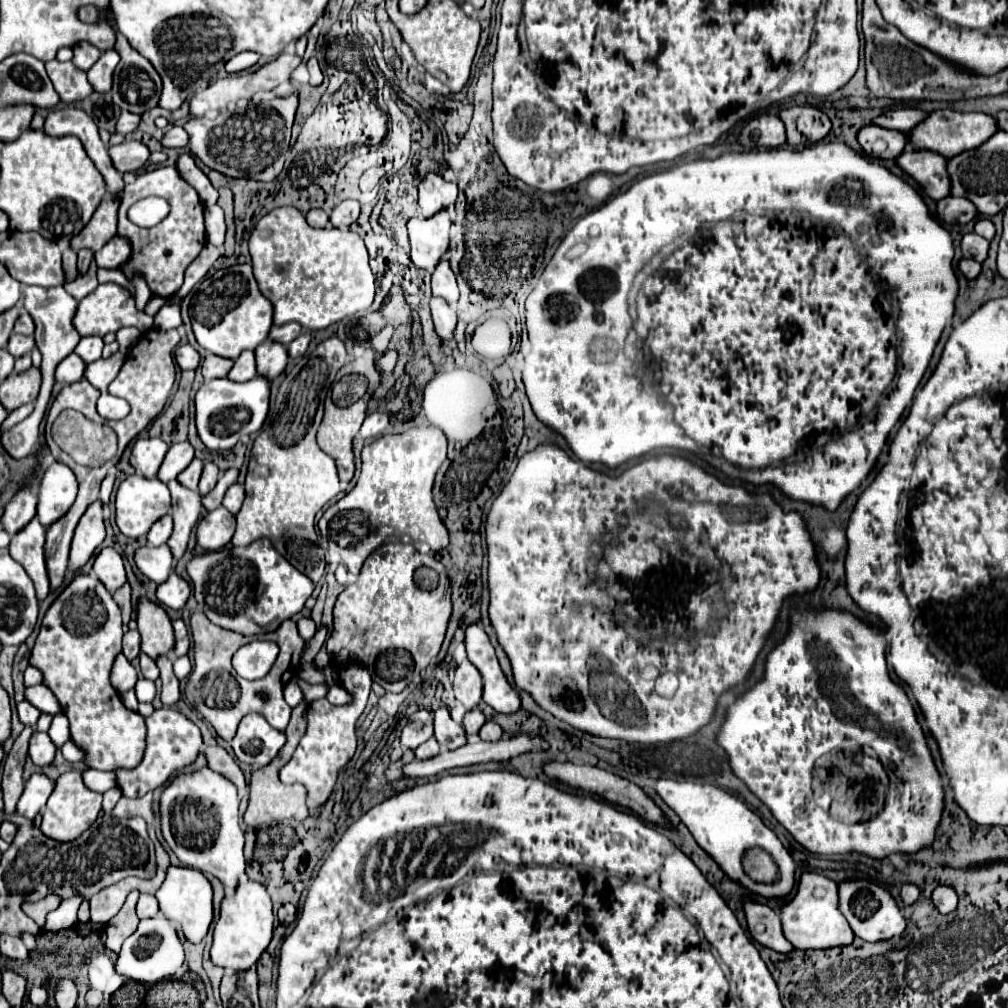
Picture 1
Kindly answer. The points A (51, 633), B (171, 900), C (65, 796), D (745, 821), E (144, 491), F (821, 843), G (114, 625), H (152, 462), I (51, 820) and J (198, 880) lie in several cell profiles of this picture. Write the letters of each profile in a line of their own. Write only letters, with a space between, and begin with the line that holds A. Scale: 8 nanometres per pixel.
A G
B J
C I
D
E
F
H

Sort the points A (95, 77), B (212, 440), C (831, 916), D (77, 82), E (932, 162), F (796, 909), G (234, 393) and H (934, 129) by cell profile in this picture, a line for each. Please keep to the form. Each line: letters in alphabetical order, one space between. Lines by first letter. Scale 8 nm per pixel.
A
B G
C F
D
E
H

